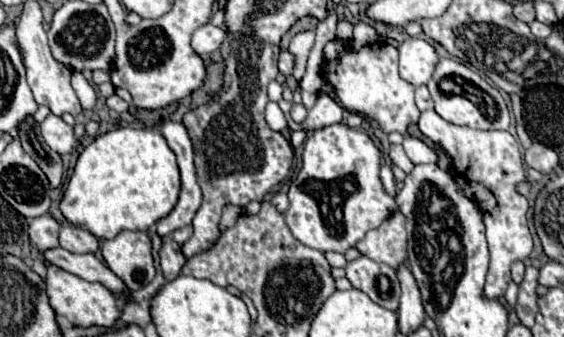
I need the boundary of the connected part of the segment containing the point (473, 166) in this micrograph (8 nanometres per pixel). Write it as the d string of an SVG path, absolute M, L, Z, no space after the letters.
M427 109L421 113L419 131L451 157L451 175L459 191L467 199L477 203L483 215L491 253L485 297L501 299L507 291L507 285L511 283L511 265L515 261L525 261L533 251L533 239L527 227L529 201L517 191L517 185L525 181L519 141L509 131L477 131L447 123L443 117L437 115L435 109Z

